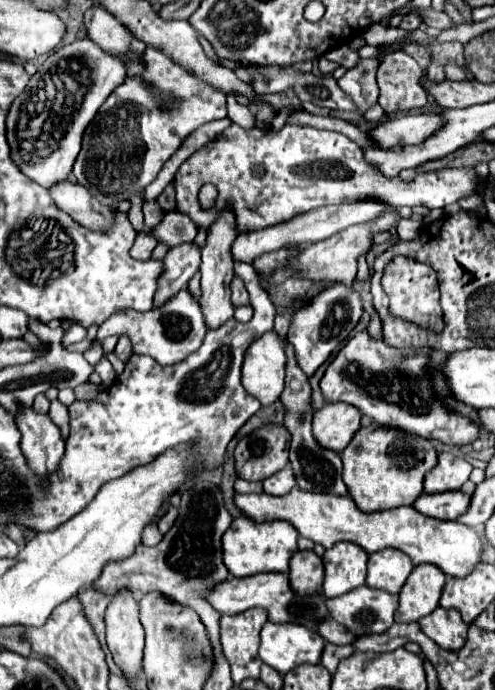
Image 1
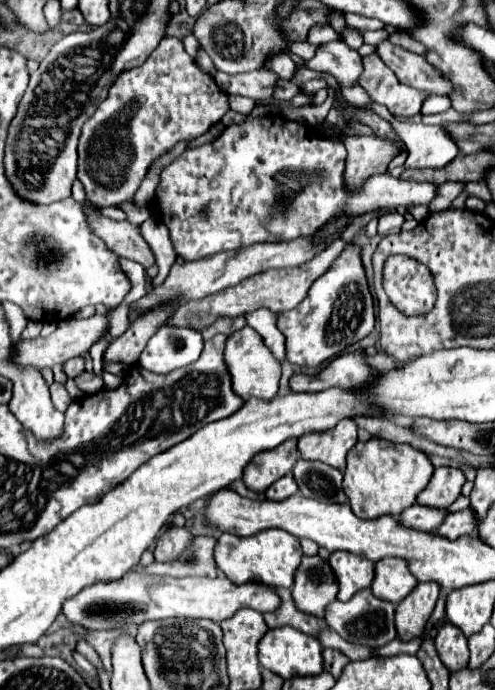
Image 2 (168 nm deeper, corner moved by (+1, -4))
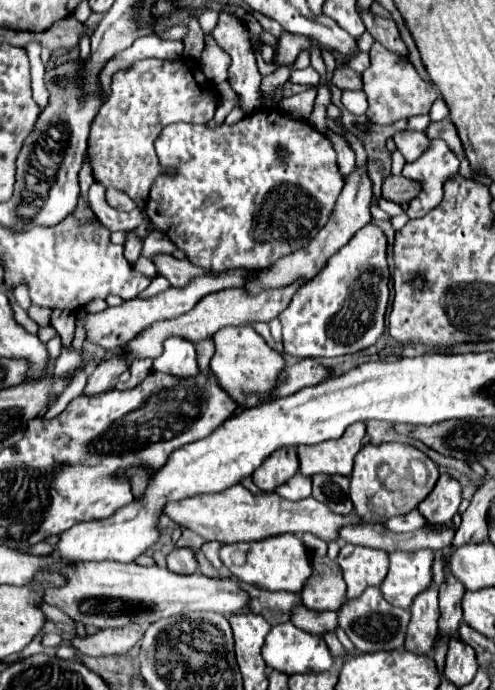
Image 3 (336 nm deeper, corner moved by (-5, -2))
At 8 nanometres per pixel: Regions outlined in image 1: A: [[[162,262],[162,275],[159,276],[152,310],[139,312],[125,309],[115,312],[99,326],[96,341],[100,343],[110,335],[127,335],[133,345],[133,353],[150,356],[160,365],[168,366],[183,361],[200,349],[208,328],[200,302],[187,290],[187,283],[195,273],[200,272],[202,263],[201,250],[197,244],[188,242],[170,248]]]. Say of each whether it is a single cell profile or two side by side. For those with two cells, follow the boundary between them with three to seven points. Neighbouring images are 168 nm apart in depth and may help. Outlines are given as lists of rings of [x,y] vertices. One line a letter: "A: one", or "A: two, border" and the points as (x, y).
A: two, border (186, 290), (180, 290), (160, 306), (152, 309)

